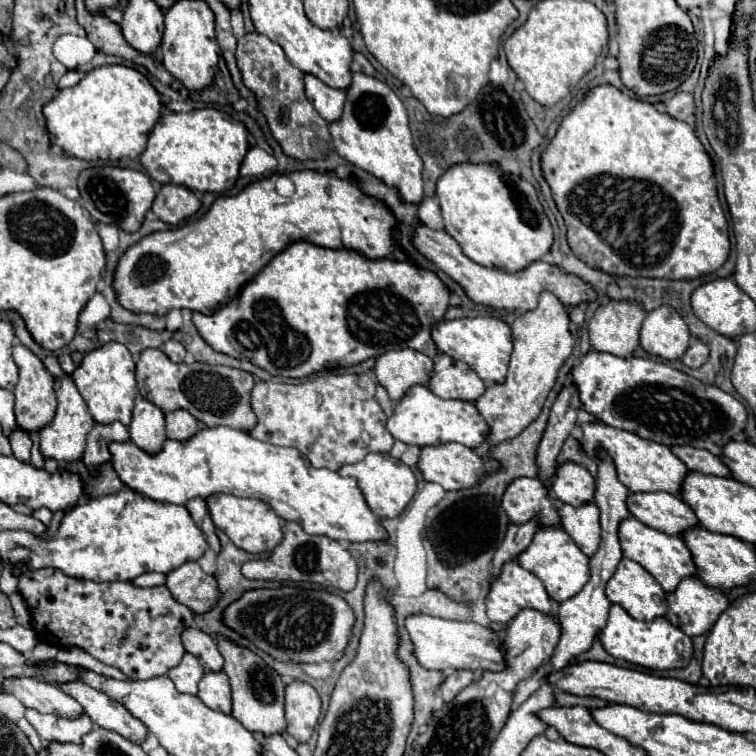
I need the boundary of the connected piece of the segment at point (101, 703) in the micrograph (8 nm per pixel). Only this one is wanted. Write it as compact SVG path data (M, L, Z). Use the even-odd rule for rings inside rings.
M79 681L59 687L63 693L69 693L73 699L77 699L83 705L85 713L91 717L91 721L99 727L115 731L137 745L147 739L147 727L139 719L135 719L121 703L109 699L105 693L95 691L89 685L81 685Z

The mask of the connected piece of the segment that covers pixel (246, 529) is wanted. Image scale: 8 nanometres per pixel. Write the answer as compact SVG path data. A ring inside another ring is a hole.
M211 495L207 499L209 505L209 513L211 519L215 523L217 529L221 529L239 549L247 551L247 553L263 553L263 551L273 551L281 539L281 521L277 517L277 513L259 499L243 499L243 497L235 497L235 495Z

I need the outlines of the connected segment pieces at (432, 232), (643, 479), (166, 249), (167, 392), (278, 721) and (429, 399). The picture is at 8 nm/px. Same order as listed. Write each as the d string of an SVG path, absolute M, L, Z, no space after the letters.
M415 225L411 241L413 241L415 249L425 259L429 259L443 273L447 273L455 283L459 283L471 301L481 303L481 305L489 305L493 309L507 309L507 311L521 311L521 313L531 311L537 307L537 299L539 299L539 293L543 289L555 293L565 307L575 307L581 301L593 301L597 297L593 293L593 289L589 285L585 285L585 281L581 281L575 275L563 273L559 267L555 267L547 261L535 261L517 273L507 273L507 271L497 269L497 267L491 267L491 269L483 267L483 265L471 261L469 257L465 257L459 243L443 229L437 231L437 229L431 229L427 225Z
M583 423L583 439L581 447L591 457L597 455L597 445L601 445L615 461L617 475L621 477L621 483L627 485L633 493L649 493L649 491L667 491L671 495L681 495L681 485L689 473L687 465L671 453L669 447L659 445L649 439L641 439L635 433L613 429L605 423Z
M295 171L295 173L289 173L289 179L295 183L295 193L291 197L281 197L277 191L275 191L275 179L277 175L273 177L267 177L267 179L259 179L251 185L247 185L241 193L237 193L235 197L219 197L211 209L207 211L205 217L201 217L199 221L195 223L189 223L189 225L183 225L183 227L177 227L177 229L167 229L167 231L157 231L157 233L151 233L147 237L143 237L137 245L129 247L121 259L117 261L117 267L115 267L115 277L113 277L113 289L117 293L117 301L123 303L123 307L127 307L129 311L133 313L153 313L153 315L167 315L171 309L189 309L189 311L197 311L197 313L203 313L203 315L209 315L213 311L217 311L221 305L225 305L227 301L231 301L233 297L237 297L237 293L243 289L245 283L249 283L279 251L283 251L287 245L295 243L295 241L309 241L313 245L321 245L321 247L329 247L329 249L355 249L359 253L363 253L365 257L369 259L383 259L387 257L391 251L393 251L393 245L395 245L395 217L393 213L389 213L389 209L385 209L385 205L381 205L381 201L373 201L371 197L365 197L365 193L361 193L361 189L351 183L351 181L345 181L345 179L339 179L335 175L329 175L329 173L317 173L317 171Z
M147 349L139 355L137 385L139 395L157 405L163 413L185 409L207 427L225 425L241 431L251 431L257 425L257 417L251 409L251 389L255 385L255 379L247 371L225 365L207 365L199 361L191 365L173 363L161 349Z
M215 637L215 639L225 659L223 671L231 679L231 689L233 689L233 713L231 715L251 733L261 733L265 737L271 737L275 733L285 733L287 729L287 721L283 713L285 685L281 677L269 665L265 665L259 655L251 653L249 649L241 649L225 637Z
M423 385L411 387L405 393L405 397L397 401L395 413L387 421L387 429L395 439L407 445L419 445L419 447L443 445L443 443L463 443L475 449L483 445L489 435L489 425L473 403L441 399L429 387L423 387Z

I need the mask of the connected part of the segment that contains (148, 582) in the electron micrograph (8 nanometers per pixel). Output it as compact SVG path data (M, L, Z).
M143 573L133 579L133 585L137 587L157 587L165 585L165 575L163 573Z

